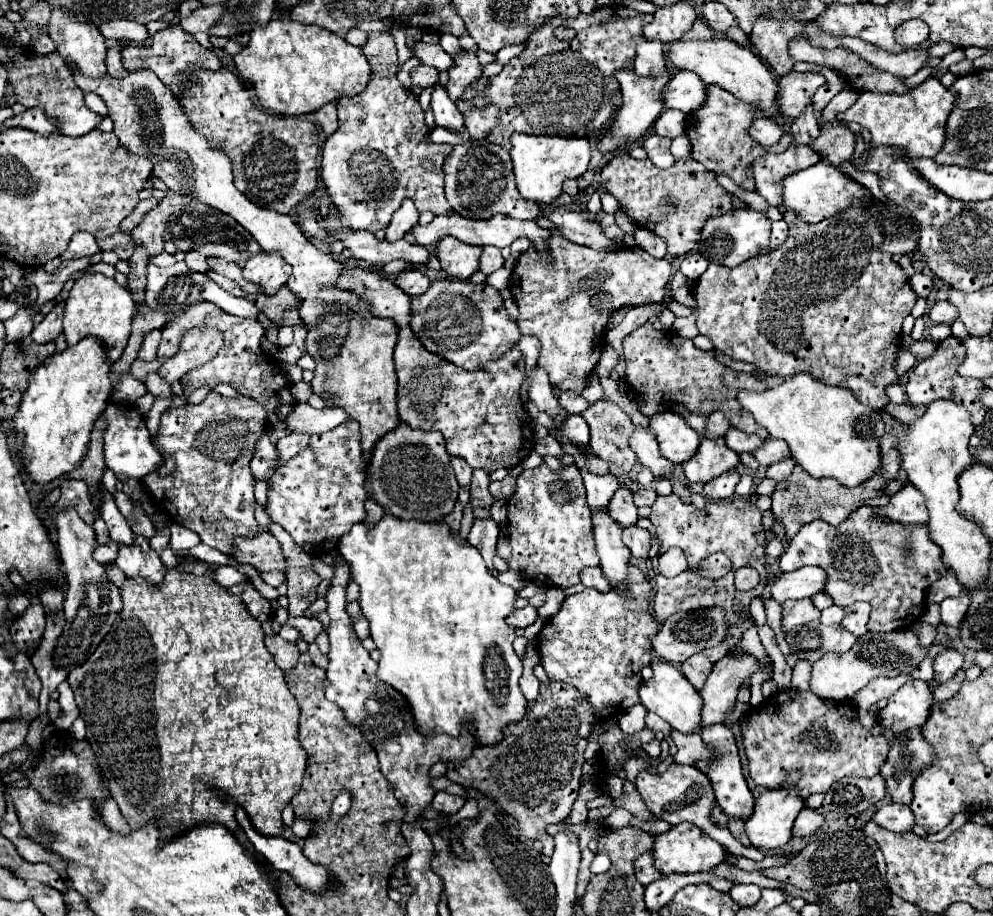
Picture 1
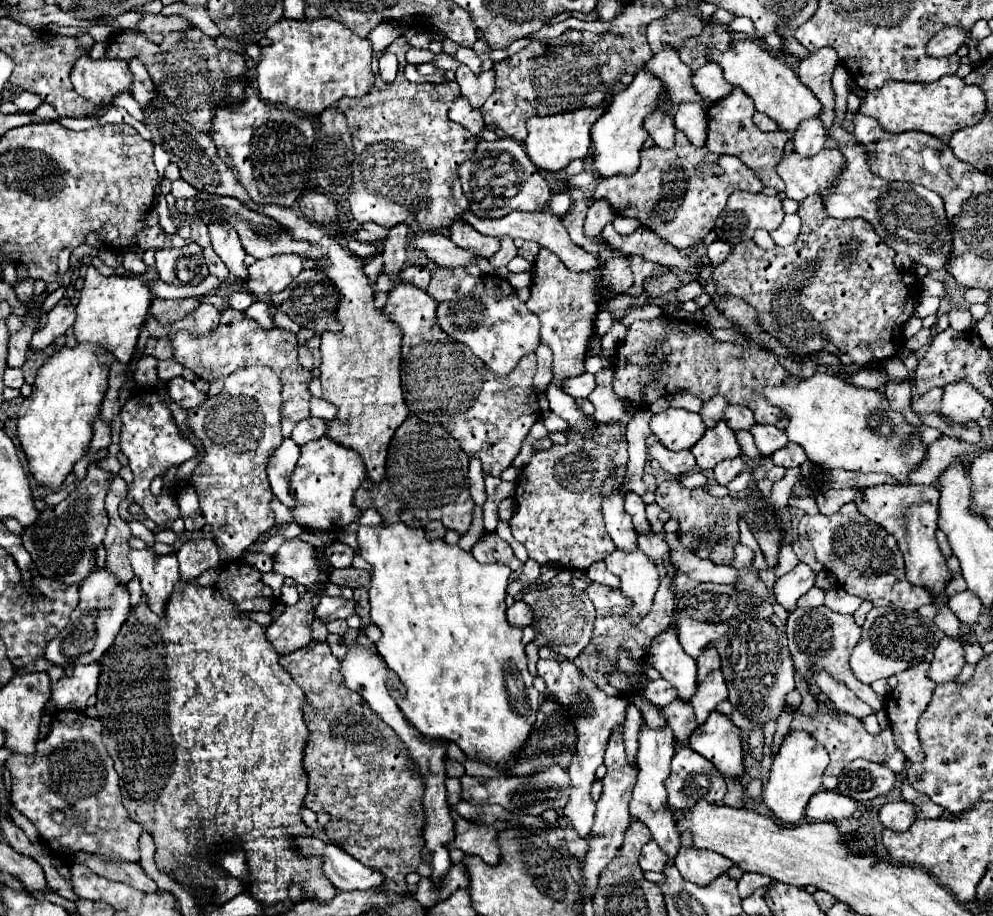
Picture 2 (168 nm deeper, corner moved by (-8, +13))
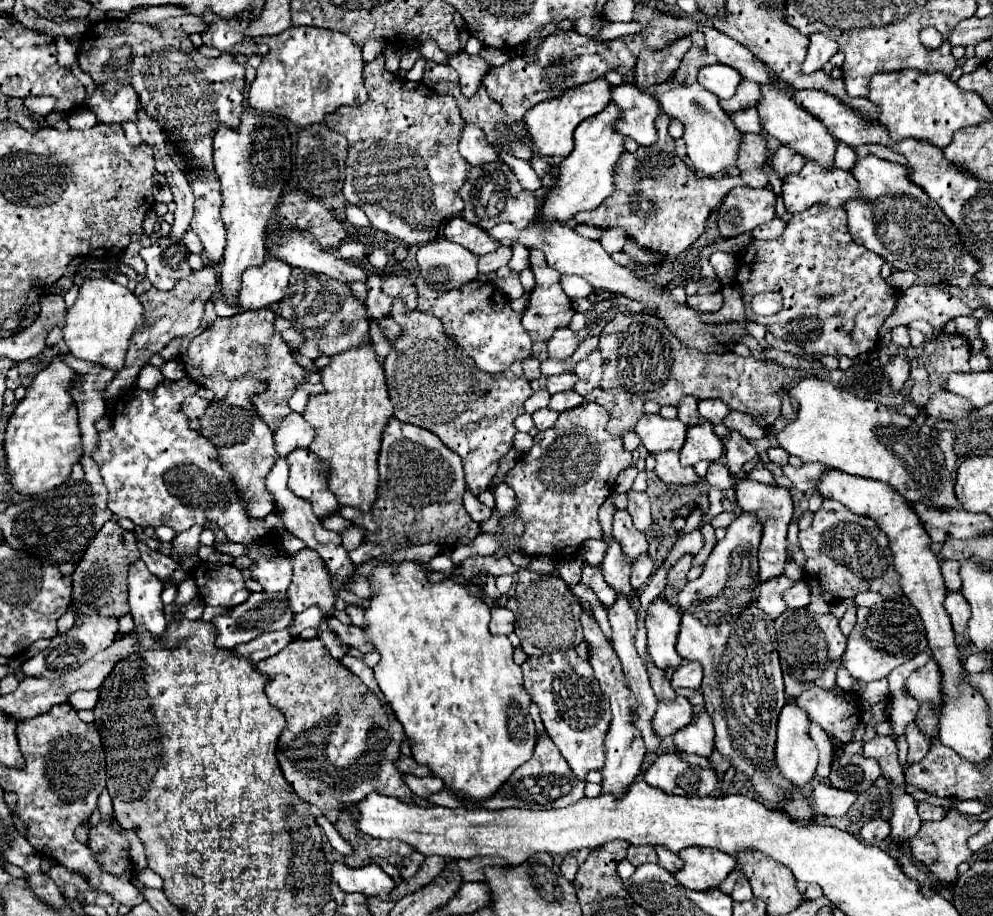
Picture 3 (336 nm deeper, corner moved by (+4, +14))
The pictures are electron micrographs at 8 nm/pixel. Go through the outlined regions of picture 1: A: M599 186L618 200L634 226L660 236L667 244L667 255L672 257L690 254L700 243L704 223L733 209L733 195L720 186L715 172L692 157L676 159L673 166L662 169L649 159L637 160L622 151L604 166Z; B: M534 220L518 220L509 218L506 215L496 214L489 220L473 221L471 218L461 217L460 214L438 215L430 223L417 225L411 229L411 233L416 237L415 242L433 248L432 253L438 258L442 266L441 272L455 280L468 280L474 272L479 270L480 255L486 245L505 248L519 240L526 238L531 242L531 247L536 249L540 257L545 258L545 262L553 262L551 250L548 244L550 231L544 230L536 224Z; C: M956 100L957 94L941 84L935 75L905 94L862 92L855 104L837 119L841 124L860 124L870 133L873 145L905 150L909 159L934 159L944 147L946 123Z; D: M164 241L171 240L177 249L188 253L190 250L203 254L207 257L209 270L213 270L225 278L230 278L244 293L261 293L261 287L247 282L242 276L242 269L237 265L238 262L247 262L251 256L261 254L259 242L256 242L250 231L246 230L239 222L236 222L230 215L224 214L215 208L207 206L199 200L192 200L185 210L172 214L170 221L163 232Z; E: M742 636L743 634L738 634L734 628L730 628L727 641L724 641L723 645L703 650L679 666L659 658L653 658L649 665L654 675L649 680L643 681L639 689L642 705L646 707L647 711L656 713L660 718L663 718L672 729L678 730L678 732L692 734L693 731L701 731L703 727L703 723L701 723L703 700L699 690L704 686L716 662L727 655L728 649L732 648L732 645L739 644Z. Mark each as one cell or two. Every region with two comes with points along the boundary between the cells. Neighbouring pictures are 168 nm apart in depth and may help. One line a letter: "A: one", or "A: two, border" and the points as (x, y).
A: one
B: two, border (482, 247), (465, 243), (452, 235), (446, 235), (433, 248)
C: one
D: two, border (207, 257), (213, 255), (236, 263)
E: two, border (678, 666), (683, 675), (698, 691)

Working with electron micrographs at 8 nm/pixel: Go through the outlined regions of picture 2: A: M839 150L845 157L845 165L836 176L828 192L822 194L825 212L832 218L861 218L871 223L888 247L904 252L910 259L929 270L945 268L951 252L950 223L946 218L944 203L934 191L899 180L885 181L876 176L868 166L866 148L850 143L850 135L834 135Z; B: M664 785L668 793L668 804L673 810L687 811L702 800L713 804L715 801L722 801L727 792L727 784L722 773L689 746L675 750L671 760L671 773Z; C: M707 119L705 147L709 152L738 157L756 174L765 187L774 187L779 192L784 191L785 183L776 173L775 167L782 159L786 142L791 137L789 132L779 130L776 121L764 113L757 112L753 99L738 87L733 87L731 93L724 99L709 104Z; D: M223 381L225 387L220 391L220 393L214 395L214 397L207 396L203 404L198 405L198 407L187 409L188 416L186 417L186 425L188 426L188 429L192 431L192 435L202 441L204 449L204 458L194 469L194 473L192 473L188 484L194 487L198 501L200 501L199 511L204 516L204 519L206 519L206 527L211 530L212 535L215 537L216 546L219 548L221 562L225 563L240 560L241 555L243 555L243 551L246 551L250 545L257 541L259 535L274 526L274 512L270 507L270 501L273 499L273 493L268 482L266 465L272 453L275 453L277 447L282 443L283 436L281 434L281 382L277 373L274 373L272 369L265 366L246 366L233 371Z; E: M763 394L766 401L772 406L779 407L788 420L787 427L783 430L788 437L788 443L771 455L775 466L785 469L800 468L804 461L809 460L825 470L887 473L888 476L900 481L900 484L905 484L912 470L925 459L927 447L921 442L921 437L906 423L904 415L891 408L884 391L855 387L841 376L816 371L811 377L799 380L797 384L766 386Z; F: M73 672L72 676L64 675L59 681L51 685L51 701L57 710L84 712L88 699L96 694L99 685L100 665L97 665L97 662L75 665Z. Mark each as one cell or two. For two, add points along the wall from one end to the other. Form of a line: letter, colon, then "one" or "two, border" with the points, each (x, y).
A: one
B: one
C: two, border (757, 112), (752, 116), (752, 120), (761, 130), (778, 130)
D: one
E: two, border (788, 442), (795, 442), (805, 452), (808, 459)
F: one

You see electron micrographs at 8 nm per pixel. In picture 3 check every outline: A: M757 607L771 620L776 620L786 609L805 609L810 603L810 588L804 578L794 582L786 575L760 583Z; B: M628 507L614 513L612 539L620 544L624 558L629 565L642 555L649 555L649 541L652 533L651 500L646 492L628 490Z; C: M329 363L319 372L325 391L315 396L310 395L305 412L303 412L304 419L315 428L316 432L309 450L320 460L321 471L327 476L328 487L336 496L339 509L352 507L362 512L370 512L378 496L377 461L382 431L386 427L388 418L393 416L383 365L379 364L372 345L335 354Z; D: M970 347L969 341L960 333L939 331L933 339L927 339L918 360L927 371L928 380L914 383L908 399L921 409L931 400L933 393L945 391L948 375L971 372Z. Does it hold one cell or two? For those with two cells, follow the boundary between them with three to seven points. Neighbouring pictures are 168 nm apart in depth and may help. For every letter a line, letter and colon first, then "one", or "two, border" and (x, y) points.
A: two, border (795, 582), (781, 596), (788, 608)
B: two, border (625, 508), (633, 524), (648, 536)
C: one
D: one

